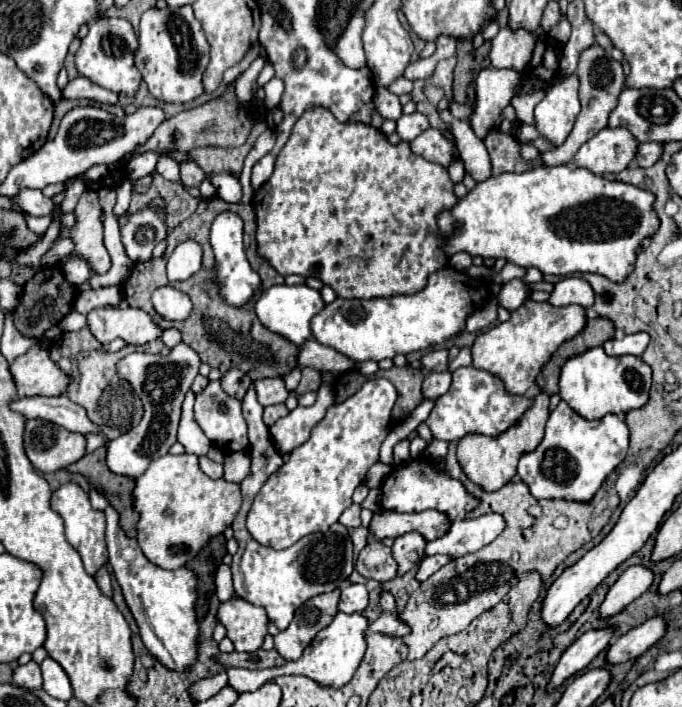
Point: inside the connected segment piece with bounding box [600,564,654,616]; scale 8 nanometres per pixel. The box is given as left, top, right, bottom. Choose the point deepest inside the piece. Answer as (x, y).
(635, 580)

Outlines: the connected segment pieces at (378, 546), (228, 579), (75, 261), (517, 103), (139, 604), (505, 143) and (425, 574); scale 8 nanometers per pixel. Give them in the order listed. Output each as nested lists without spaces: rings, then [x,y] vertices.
[[[370,542],[356,560],[356,570],[364,578],[372,578],[376,582],[388,582],[398,576],[396,560],[392,558],[392,550],[382,542]]]
[[[222,564],[216,572],[216,596],[220,602],[226,602],[234,596],[234,588],[232,588],[232,574],[230,568],[226,564]]]
[[[72,256],[68,262],[62,264],[62,272],[66,280],[70,280],[70,284],[74,286],[80,286],[90,278],[90,266],[82,258],[76,258],[76,256]]]
[[[534,90],[532,94],[522,94],[518,98],[512,98],[512,106],[516,108],[516,116],[524,124],[534,122],[534,106],[542,100],[544,90]]]
[[[106,506],[106,544],[110,554],[110,566],[124,592],[126,604],[138,622],[140,638],[148,652],[166,668],[186,672],[198,658],[198,620],[196,620],[196,584],[198,578],[186,566],[176,570],[164,570],[144,558],[138,542],[128,538],[118,524],[118,510]]]
[[[492,130],[484,138],[484,144],[486,144],[490,160],[492,160],[494,176],[498,176],[502,172],[526,172],[532,168],[532,162],[524,162],[520,158],[520,144],[516,142],[516,138],[506,136],[498,130]]]
[[[436,554],[436,556],[428,556],[422,560],[420,564],[420,570],[418,570],[418,582],[424,582],[428,580],[434,572],[438,572],[442,566],[446,566],[448,562],[452,562],[454,558],[452,556],[442,556],[442,554]]]

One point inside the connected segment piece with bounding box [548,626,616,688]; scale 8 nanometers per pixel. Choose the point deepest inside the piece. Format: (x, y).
(578, 656)

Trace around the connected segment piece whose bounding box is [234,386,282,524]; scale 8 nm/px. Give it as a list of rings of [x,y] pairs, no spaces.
[[[254,386],[246,392],[242,400],[242,412],[248,422],[248,440],[250,440],[250,458],[252,458],[252,470],[248,478],[240,484],[242,488],[242,506],[236,514],[234,524],[246,524],[246,514],[250,510],[250,504],[254,496],[260,492],[262,484],[282,466],[282,456],[274,450],[270,442],[268,426],[262,422],[262,406],[256,400]]]

